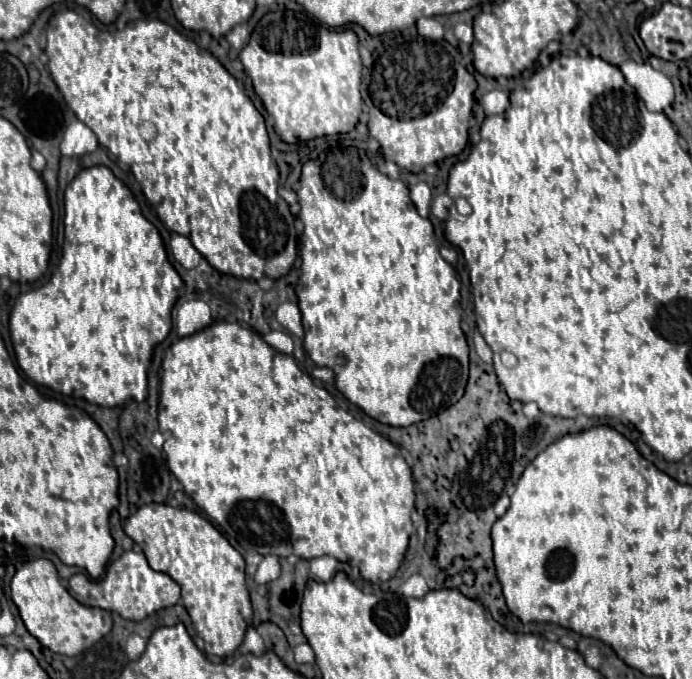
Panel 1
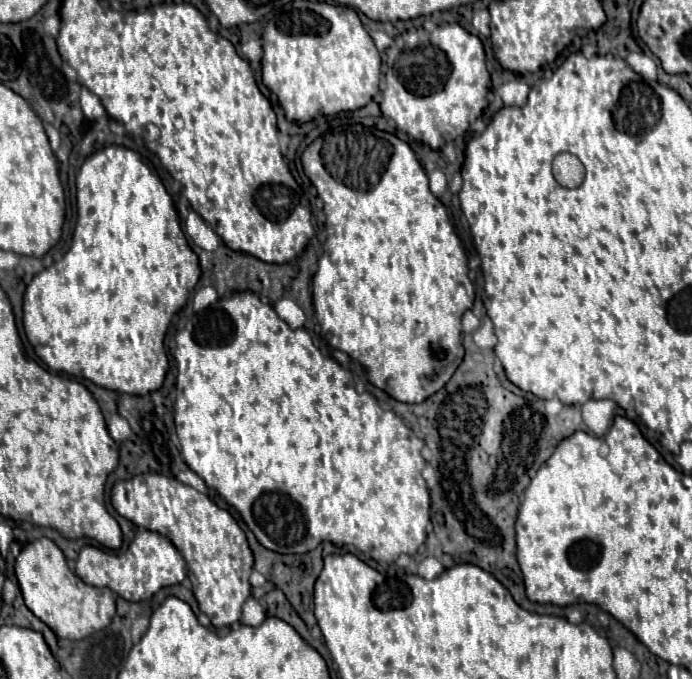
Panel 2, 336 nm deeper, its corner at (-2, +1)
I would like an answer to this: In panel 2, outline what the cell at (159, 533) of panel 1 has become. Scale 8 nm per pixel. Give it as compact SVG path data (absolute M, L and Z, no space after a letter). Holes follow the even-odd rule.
M155 472L149 474L139 474L131 480L121 480L115 484L113 494L111 494L111 504L113 508L127 520L131 520L135 526L157 532L173 542L173 546L183 554L187 562L187 576L193 584L193 594L199 602L199 608L203 614L209 616L211 624L217 628L233 626L241 618L241 606L243 602L251 596L251 586L249 586L249 574L253 568L253 554L249 550L247 538L243 530L237 526L235 518L219 508L207 494L185 486L177 482L175 478L167 478Z

